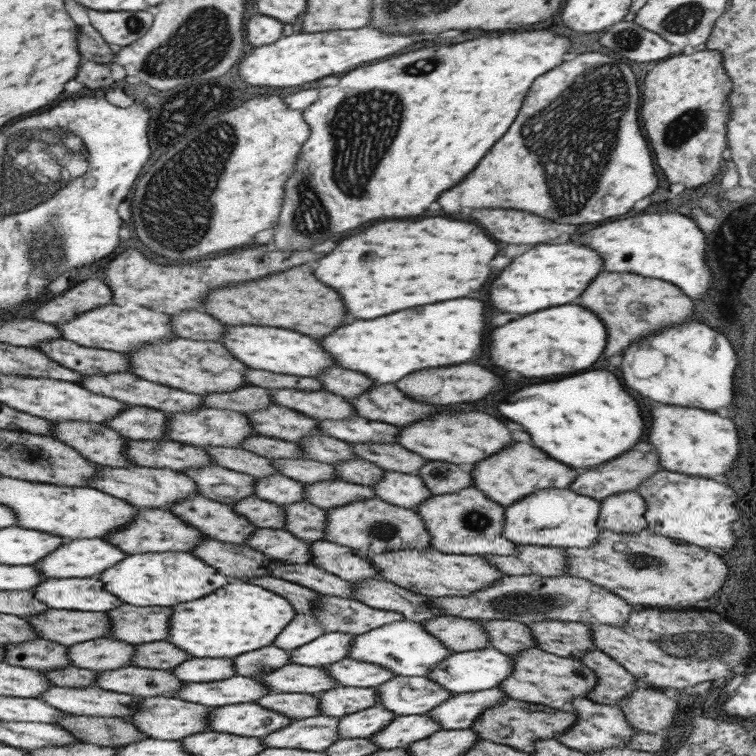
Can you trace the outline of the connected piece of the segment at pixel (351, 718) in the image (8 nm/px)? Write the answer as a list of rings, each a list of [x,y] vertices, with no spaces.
[[[381,705],[340,716],[337,723],[339,739],[370,738],[376,732],[384,730],[395,717],[396,714],[390,713]]]

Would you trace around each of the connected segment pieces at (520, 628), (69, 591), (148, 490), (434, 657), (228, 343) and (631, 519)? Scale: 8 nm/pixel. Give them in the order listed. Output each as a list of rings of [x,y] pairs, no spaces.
[[[479,620],[485,634],[489,646],[496,648],[502,653],[520,652],[526,648],[536,646],[529,627],[513,620]]]
[[[47,578],[33,587],[32,592],[39,602],[45,602],[49,609],[83,610],[83,612],[105,612],[115,606],[121,606],[121,600],[103,590],[101,582],[95,578]]]
[[[135,464],[133,466],[122,466],[121,468],[98,465],[96,476],[92,476],[86,482],[86,487],[110,494],[136,507],[165,509],[173,505],[173,503],[181,501],[181,499],[187,499],[187,497],[195,495],[195,486],[193,484],[192,478],[186,477],[185,473],[169,469],[145,467]]]
[[[404,618],[373,628],[367,633],[353,636],[353,641],[351,641],[345,657],[382,666],[389,669],[394,676],[425,677],[436,664],[440,664],[450,653],[450,650],[443,646],[435,636],[427,634],[420,623]]]
[[[224,325],[224,332],[217,342],[229,351],[239,364],[247,368],[265,370],[271,373],[293,375],[295,377],[317,377],[321,371],[333,366],[333,360],[315,340],[309,340],[307,335],[270,326]]]
[[[635,491],[609,495],[599,501],[600,514],[596,523],[599,528],[621,534],[635,534],[647,523],[643,519],[645,502]]]

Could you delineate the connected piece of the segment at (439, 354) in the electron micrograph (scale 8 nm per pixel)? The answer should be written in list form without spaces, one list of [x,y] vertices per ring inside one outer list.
[[[455,298],[417,310],[401,310],[373,320],[355,320],[317,340],[341,368],[361,372],[379,384],[397,382],[421,368],[451,366],[475,360],[483,354],[489,308],[481,300]]]

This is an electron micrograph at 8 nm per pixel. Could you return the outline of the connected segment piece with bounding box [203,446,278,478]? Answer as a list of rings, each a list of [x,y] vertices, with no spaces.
[[[205,446],[203,449],[212,456],[212,464],[245,473],[255,478],[269,476],[278,472],[270,459],[257,456],[257,454],[243,448]]]

